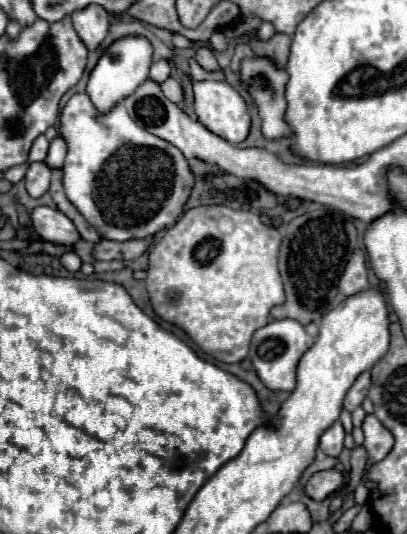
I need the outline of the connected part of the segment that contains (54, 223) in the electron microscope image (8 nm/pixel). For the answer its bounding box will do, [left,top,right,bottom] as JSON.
[32,207,80,247]

